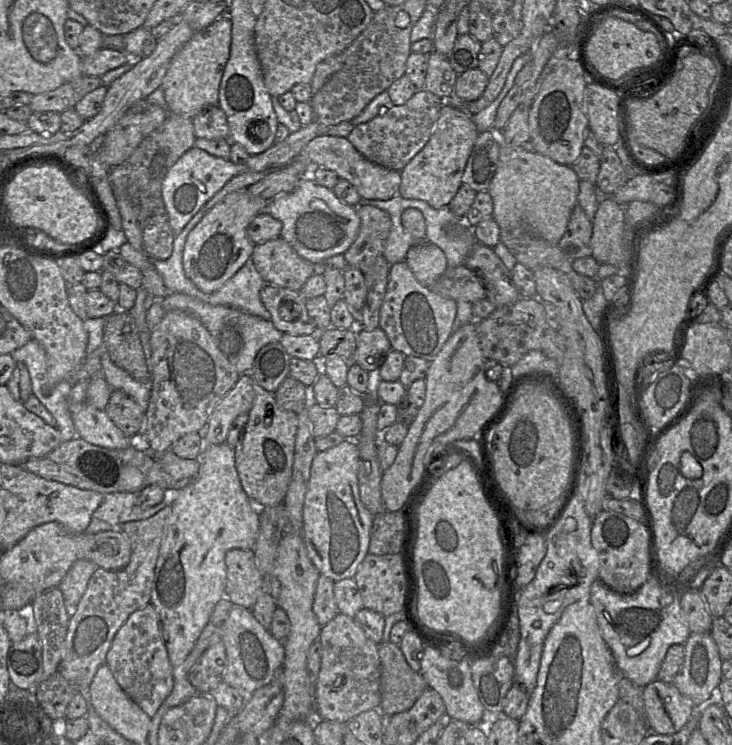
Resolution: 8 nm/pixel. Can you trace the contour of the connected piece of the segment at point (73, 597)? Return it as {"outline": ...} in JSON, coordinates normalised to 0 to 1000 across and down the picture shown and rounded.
{"outline":[[[101,754],[79,789],[85,795],[93,821],[101,817],[115,797],[122,777],[134,760],[130,756]]]}

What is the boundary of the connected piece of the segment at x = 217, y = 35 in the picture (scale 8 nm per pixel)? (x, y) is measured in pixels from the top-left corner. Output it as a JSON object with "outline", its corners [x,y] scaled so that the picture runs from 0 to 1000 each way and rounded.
{"outline":[[[298,24],[281,38],[268,42],[264,50],[238,74],[219,114],[232,153],[264,158],[280,145],[298,141],[299,114],[314,74],[316,42],[316,26]]]}

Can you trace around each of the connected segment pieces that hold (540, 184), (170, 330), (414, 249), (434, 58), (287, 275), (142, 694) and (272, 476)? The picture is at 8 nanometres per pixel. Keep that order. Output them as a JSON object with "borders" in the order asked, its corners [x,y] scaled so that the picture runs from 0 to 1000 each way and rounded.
{"borders":[[[[684,191],[679,226],[665,255],[673,268],[672,291],[683,307],[723,301],[730,315],[762,328],[788,274],[791,244],[780,223],[764,220],[732,203]]],[[[247,416],[227,417],[221,430],[206,443],[208,521],[202,545],[197,553],[195,584],[205,603],[228,605],[251,584],[277,580],[287,554],[296,540],[322,515],[328,502],[313,479],[299,466],[299,451],[291,451],[261,421]]],[[[592,326],[563,330],[553,350],[567,373],[583,385],[589,385],[612,360],[607,338]]],[[[594,67],[586,72],[579,119],[602,133],[613,132],[619,123],[626,99],[616,90],[612,77]]],[[[383,318],[348,328],[342,348],[363,381],[373,381],[402,391],[408,391],[421,373],[430,366],[430,356],[408,344]]],[[[208,811],[182,821],[164,842],[145,879],[145,891],[171,930],[209,962],[235,928],[239,898],[230,882],[217,826]]],[[[347,513],[348,533],[332,588],[321,599],[321,627],[332,658],[351,681],[385,677],[399,639],[407,556],[384,548],[374,529]]]]}

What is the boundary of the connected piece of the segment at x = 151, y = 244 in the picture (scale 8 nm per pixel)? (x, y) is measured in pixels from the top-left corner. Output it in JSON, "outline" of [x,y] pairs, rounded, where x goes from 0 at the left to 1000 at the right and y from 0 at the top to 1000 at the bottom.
{"outline":[[[209,289],[199,294],[194,322],[198,341],[209,349],[225,349],[234,344],[239,314],[228,289]]]}

